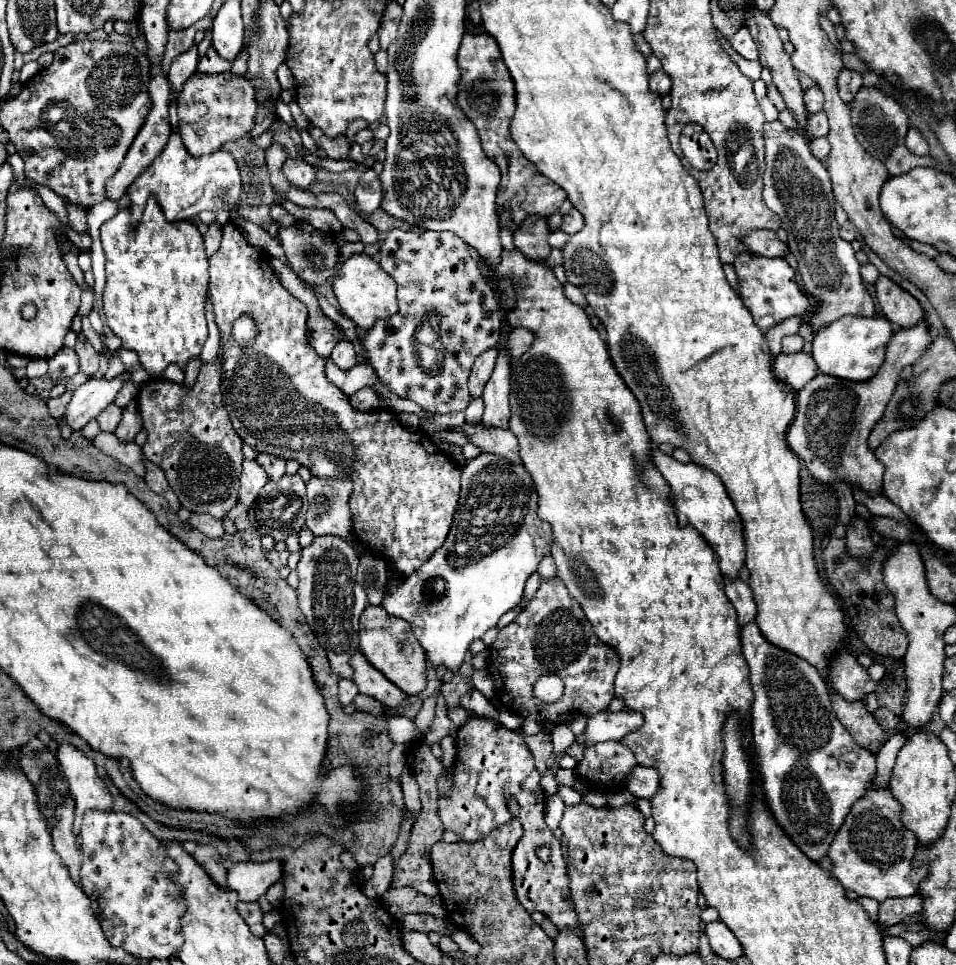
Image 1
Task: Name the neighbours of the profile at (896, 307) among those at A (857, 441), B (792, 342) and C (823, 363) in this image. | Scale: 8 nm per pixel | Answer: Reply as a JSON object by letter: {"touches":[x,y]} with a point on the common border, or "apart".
{"A":{"touches":[911,325]},"B":"apart","C":{"touches":[886,318]}}

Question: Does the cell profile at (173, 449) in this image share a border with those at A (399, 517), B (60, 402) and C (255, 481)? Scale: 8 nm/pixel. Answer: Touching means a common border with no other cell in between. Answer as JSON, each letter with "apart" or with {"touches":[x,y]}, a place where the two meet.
{"A":{"touches":[222,398]},"B":"apart","C":{"touches":[238,481]}}

